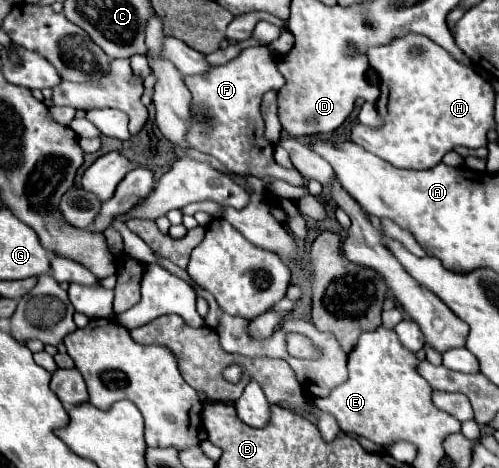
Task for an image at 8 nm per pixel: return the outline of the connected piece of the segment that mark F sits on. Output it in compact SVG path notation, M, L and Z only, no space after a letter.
M248 47L230 63L220 65L220 67L212 67L212 71L208 75L192 75L192 77L184 77L184 79L186 79L186 87L192 93L192 127L186 135L188 147L216 157L230 173L254 175L254 177L260 177L260 179L274 177L274 179L284 179L292 185L304 187L306 181L298 179L296 171L288 171L274 161L274 157L272 157L274 155L274 143L270 143L264 135L264 119L260 115L262 95L268 89L278 89L286 83L282 73L278 71L276 59L274 59L274 55L270 53L268 47Z

